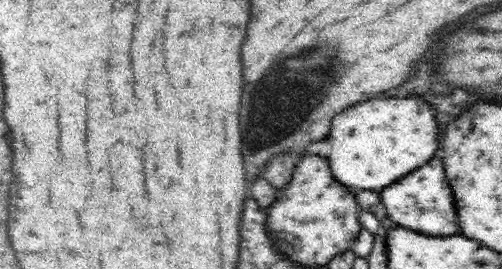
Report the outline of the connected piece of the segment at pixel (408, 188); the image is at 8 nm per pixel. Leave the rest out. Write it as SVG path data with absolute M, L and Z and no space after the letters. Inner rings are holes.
M432 157L424 167L404 175L398 183L392 183L390 187L386 187L382 191L382 203L386 205L388 209L388 217L392 221L396 221L398 225L402 227L408 227L412 231L426 231L430 235L454 235L458 231L458 223L456 223L456 209L454 209L454 199L452 199L452 187L450 189L444 189L446 185L446 175L444 175L444 165L438 157ZM426 211L438 211L442 217L436 217L436 223L438 223L438 229L440 231L434 231L434 229L422 229L420 227L420 221L422 221L422 215Z

